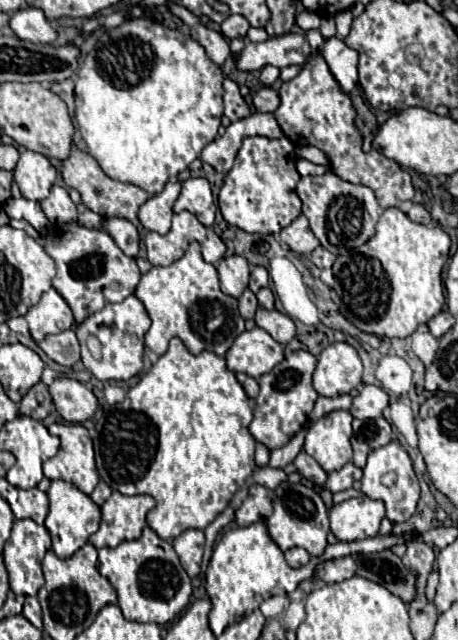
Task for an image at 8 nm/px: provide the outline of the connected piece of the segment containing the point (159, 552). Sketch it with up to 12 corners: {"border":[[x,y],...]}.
{"border":[[145,527],[99,549],[127,621],[169,623],[191,599],[173,545]]}

